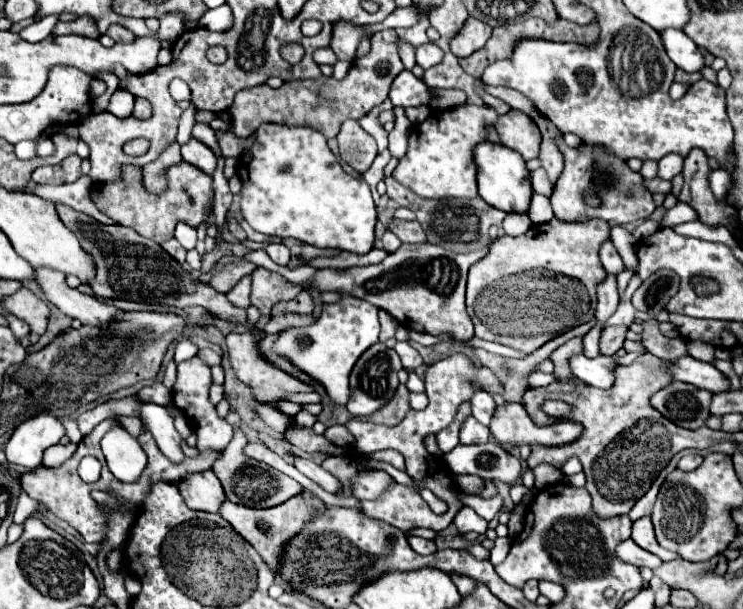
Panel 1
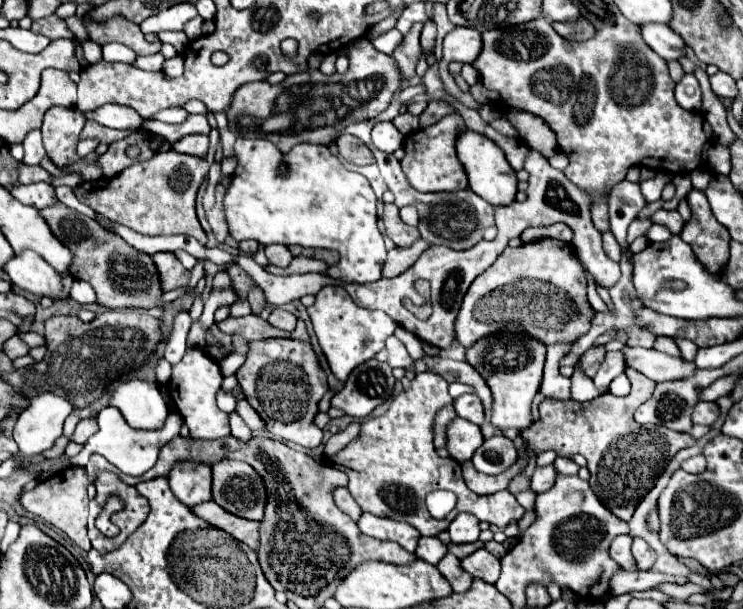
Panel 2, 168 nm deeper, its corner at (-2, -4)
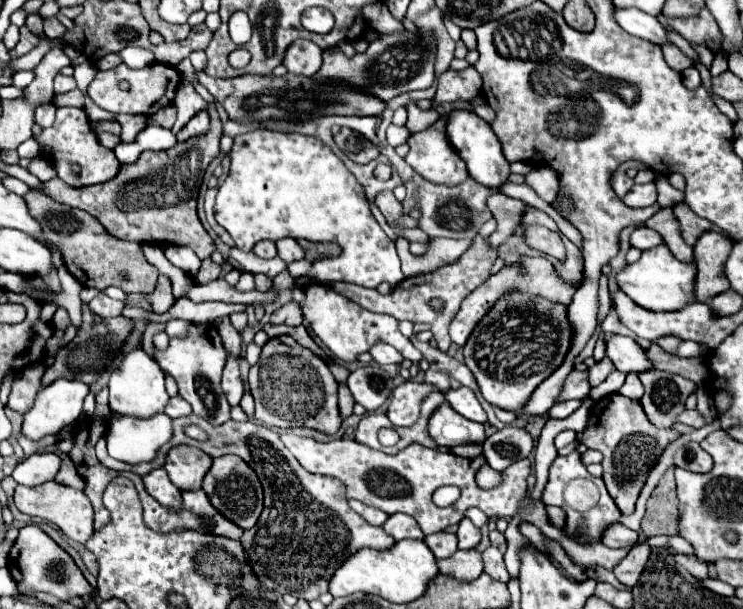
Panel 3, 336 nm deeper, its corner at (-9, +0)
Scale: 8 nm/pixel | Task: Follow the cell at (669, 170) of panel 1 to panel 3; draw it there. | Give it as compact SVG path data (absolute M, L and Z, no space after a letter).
M644 183L644 185L634 185L626 199L622 199L628 207L648 207L656 203L656 183Z

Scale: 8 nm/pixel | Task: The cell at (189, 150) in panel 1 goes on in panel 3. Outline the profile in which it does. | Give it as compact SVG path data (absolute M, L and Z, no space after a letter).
M208 111L198 113L194 119L190 119L190 123L186 123L186 127L182 127L182 131L178 133L178 141L188 141L196 135L204 135L210 129L210 117Z

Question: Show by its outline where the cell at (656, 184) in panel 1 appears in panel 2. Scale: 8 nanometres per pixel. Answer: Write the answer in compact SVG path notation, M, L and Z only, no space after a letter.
M621 181L617 183L609 193L609 225L615 239L625 247L627 227L633 219L637 219L639 211L647 203L643 201L643 195L639 191L639 183Z

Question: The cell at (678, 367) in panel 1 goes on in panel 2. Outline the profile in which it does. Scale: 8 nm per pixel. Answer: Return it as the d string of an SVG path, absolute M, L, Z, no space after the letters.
M623 347L621 351L623 351L625 367L631 367L631 369L643 373L645 377L653 379L655 383L685 379L695 373L695 363L671 357L671 355L655 351L655 349Z

